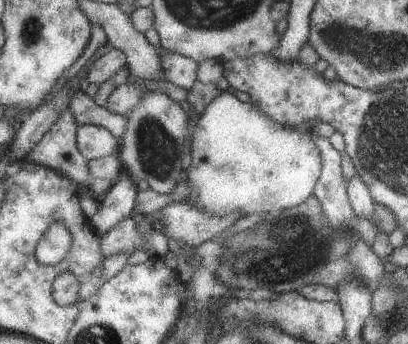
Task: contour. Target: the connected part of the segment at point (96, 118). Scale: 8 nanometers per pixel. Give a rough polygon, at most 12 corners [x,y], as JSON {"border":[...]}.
{"border":[[84,87],[69,98],[78,126],[98,125],[117,139],[124,115],[98,106]]}

